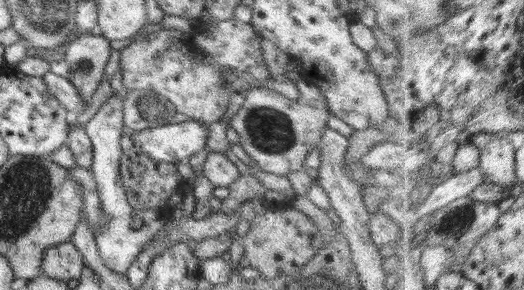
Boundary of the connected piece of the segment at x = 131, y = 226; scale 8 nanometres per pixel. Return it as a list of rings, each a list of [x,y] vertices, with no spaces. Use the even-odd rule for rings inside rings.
[[[112,92],[108,101],[104,102],[98,112],[84,125],[93,146],[92,177],[96,183],[99,199],[99,210],[105,215],[105,224],[95,234],[98,254],[104,265],[117,274],[126,274],[132,261],[138,253],[142,252],[141,246],[147,244],[155,233],[165,226],[159,212],[148,211],[141,214],[134,211],[126,199],[126,194],[121,183],[120,157],[122,156],[121,138],[126,126],[123,124],[123,101],[118,94]]]

